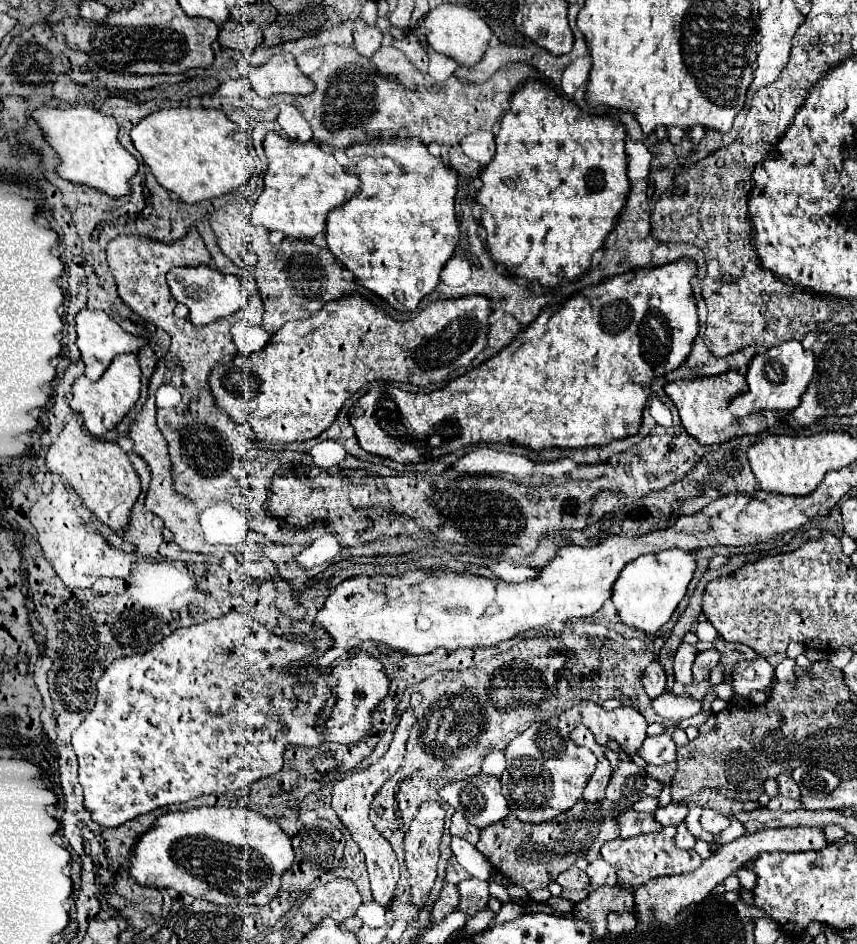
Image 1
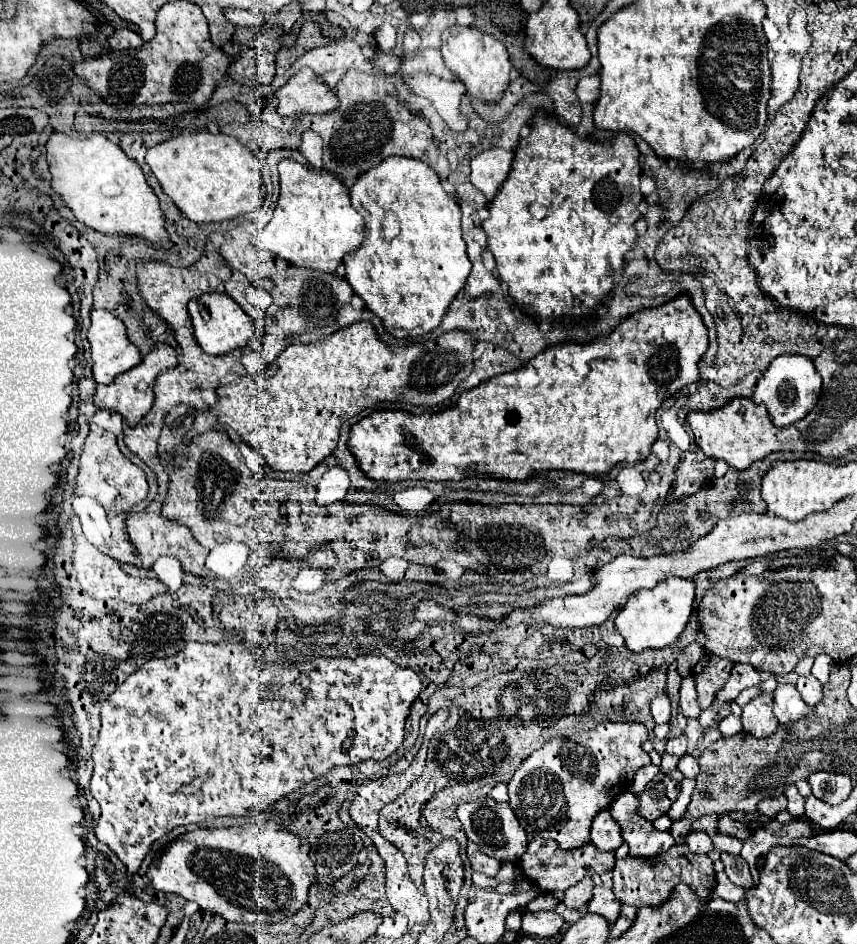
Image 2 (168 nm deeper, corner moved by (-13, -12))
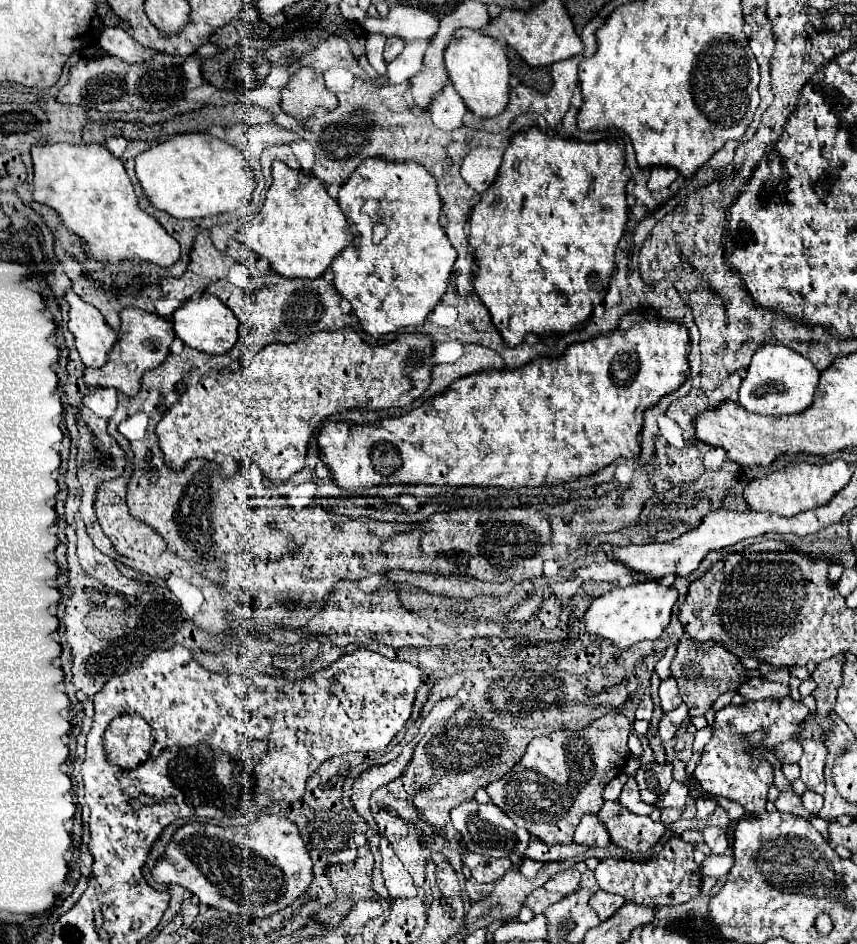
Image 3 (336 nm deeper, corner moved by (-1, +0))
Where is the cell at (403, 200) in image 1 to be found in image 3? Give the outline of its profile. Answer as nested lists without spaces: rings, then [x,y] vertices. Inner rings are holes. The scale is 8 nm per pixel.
[[[368,157],[340,187],[338,205],[354,231],[354,241],[332,261],[334,287],[350,301],[362,329],[378,339],[402,327],[422,325],[446,293],[456,261],[456,249],[440,227],[442,199],[434,177],[414,161],[394,163],[384,157]],[[368,199],[380,201],[388,227],[388,235],[378,245],[370,239],[370,225],[360,225],[362,205]]]

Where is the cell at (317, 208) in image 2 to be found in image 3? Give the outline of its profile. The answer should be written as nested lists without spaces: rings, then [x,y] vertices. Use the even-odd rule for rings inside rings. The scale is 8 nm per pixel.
[[[282,161],[272,163],[274,183],[266,193],[260,213],[246,223],[236,239],[258,257],[266,257],[270,267],[284,277],[320,277],[332,259],[352,243],[350,225],[318,177],[300,169],[290,169]]]

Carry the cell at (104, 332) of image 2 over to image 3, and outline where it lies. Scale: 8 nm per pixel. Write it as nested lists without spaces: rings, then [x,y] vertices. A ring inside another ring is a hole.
[[[74,291],[66,293],[66,301],[70,305],[68,329],[74,335],[82,363],[86,367],[102,367],[108,361],[108,353],[118,335],[108,327],[102,313]]]

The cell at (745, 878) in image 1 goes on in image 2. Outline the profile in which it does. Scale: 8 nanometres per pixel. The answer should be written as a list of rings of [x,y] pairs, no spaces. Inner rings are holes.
[[[726,853],[726,855],[722,855],[722,863],[724,863],[724,873],[728,875],[728,879],[734,885],[744,887],[744,889],[748,889],[752,885],[750,867],[748,867],[748,863],[740,855],[732,857],[730,853]]]

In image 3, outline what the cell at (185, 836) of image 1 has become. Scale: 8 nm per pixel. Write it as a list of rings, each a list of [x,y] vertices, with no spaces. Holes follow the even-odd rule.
[[[262,815],[252,823],[240,827],[220,827],[210,823],[186,823],[182,825],[172,841],[166,845],[162,857],[158,857],[156,865],[152,867],[152,877],[158,883],[166,885],[180,885],[188,889],[200,903],[224,909],[228,913],[246,915],[246,917],[268,917],[292,901],[296,901],[312,881],[312,859],[300,839],[298,827],[278,815]]]

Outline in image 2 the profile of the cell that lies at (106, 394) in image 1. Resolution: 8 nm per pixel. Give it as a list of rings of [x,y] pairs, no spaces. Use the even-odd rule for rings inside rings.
[[[156,343],[154,349],[150,353],[146,353],[142,357],[142,363],[138,363],[136,367],[120,373],[114,377],[114,381],[110,385],[96,385],[96,395],[94,395],[94,405],[98,409],[112,409],[118,411],[128,425],[136,425],[142,421],[142,417],[150,411],[152,401],[154,401],[154,381],[158,377],[158,373],[162,373],[164,369],[176,367],[178,359],[176,359],[176,351],[168,345],[168,343]]]

